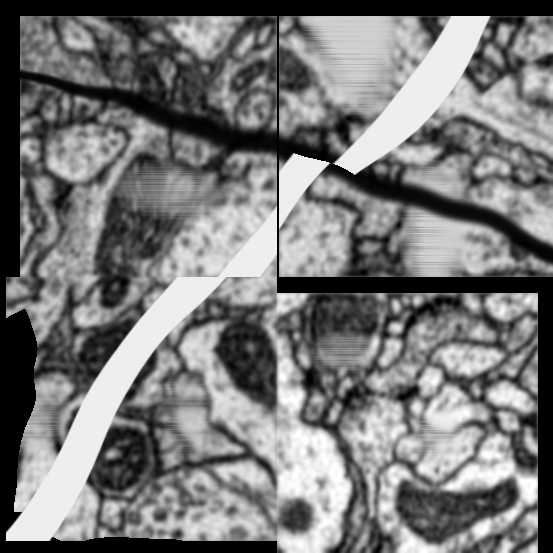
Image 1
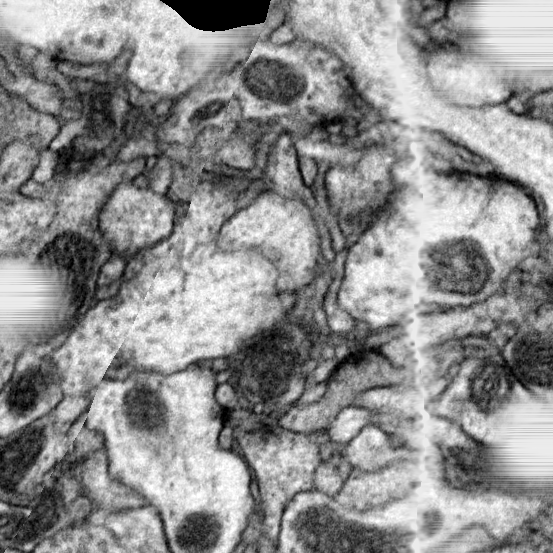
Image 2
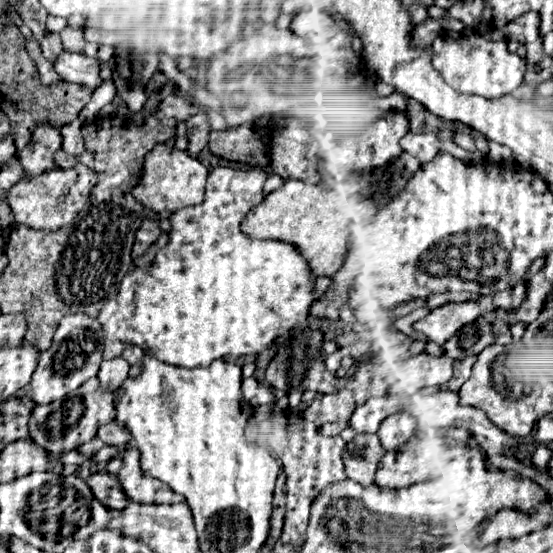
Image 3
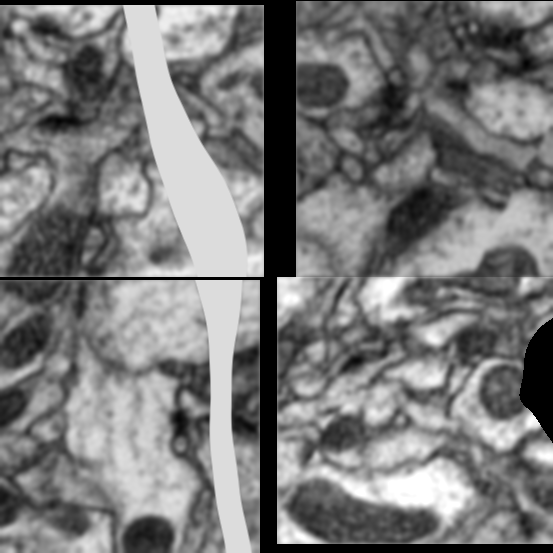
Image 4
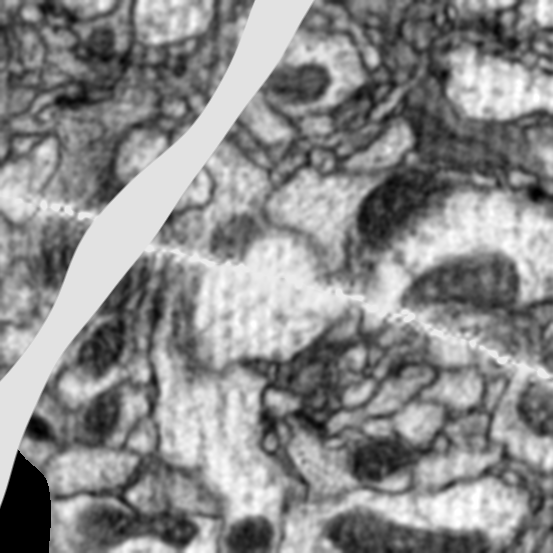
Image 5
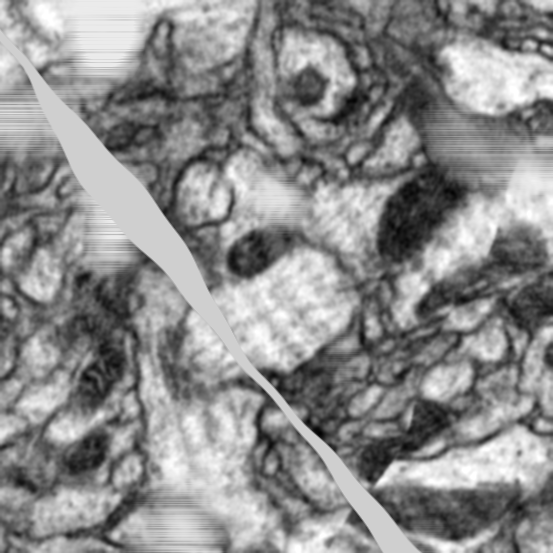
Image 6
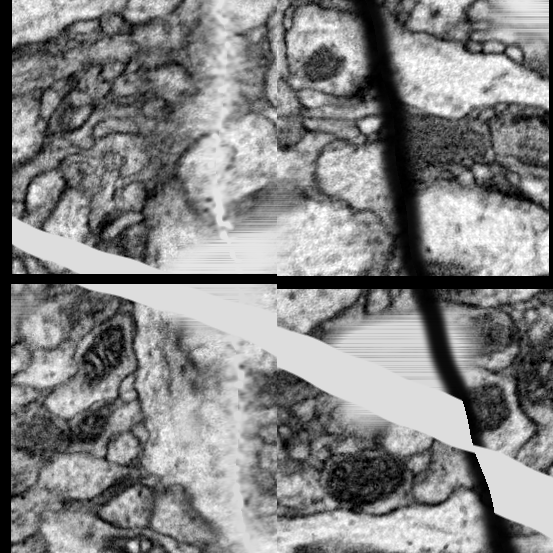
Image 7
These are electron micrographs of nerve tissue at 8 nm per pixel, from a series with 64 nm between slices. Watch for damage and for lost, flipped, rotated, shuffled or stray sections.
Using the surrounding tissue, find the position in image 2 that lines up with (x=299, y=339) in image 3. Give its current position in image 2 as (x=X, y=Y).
(x=276, y=346)

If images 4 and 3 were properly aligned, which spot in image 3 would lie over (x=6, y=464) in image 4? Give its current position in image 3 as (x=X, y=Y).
(x=80, y=465)

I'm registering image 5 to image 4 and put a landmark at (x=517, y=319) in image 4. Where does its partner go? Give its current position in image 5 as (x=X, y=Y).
(x=523, y=330)

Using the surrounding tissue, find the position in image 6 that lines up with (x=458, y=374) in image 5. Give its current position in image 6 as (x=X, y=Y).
(x=481, y=335)

